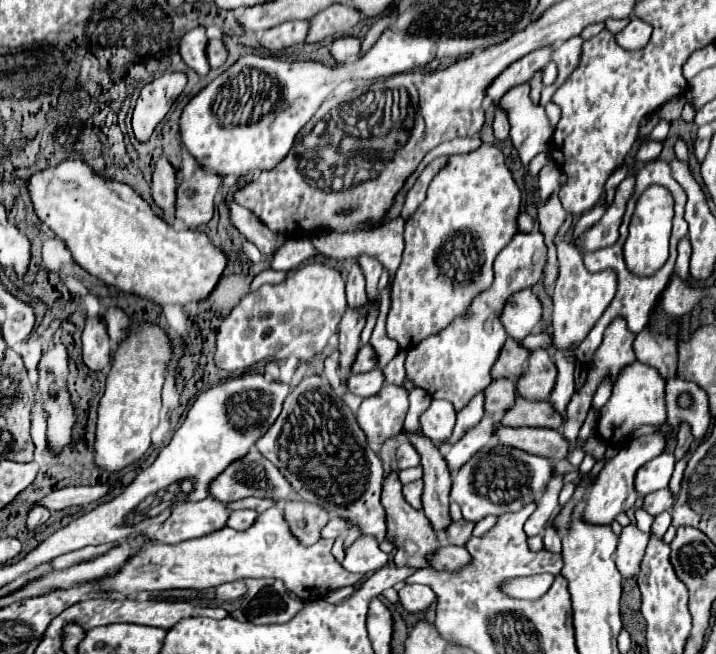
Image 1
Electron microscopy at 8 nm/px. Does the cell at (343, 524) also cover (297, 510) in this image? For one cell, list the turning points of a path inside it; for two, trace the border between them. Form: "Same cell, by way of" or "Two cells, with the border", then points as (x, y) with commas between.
Two cells, with the border (322, 538), (321, 531), (323, 530), (323, 527), (325, 527), (325, 525), (327, 525), (327, 523), (330, 521), (331, 515)

